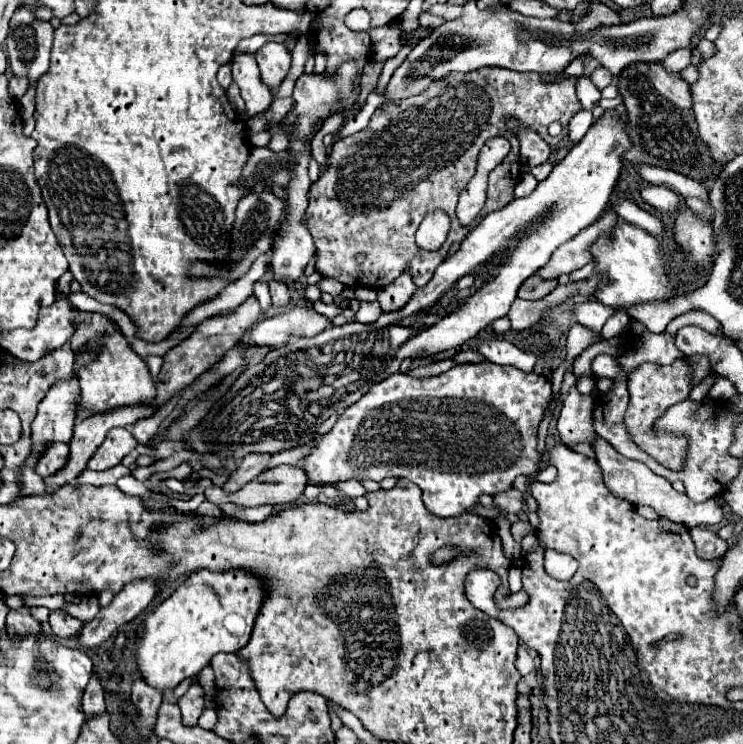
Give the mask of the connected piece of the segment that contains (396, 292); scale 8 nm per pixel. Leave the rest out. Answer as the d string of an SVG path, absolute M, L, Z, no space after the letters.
M405 272L403 276L399 276L393 284L389 284L387 288L381 288L377 292L377 300L383 308L383 312L393 312L403 308L403 304L409 302L411 294L415 294L417 286L413 284L413 278Z

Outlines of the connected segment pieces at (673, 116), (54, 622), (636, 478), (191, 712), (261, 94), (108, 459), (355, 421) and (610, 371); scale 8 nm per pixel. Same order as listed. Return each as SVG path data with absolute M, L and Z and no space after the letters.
M639 62L623 70L617 78L617 86L629 116L629 134L633 138L633 148L625 154L625 160L675 170L695 180L707 180L721 172L721 166L711 160L707 146L697 134L689 84L681 74L667 72L661 62Z
M55 610L49 614L49 626L55 632L55 636L71 638L83 628L83 622L79 622L73 616L67 616L67 612L63 612L63 610Z
M597 436L597 440L593 442L593 450L597 454L597 462L603 470L603 480L605 480L605 486L609 488L609 492L617 498L623 498L623 500L629 500L633 506L639 506L639 504L645 504L645 506L651 506L659 516L667 518L667 520L673 520L673 522L679 522L679 524L685 524L687 528L695 528L695 526L711 526L711 524L719 524L723 520L723 510L719 506L719 502L713 498L713 500L707 500L703 504L693 504L685 494L677 492L669 480L657 476L655 472L651 472L643 462L635 462L635 460L627 460L623 458L617 450L613 450L609 446L609 442L605 442L603 438Z
M195 680L195 682L189 686L187 694L177 700L177 704L179 704L179 708L181 708L183 724L185 724L185 726L195 726L197 720L199 720L199 716L201 716L201 712L203 712L203 708L205 708L205 698L203 698L203 688L201 688L201 684Z
M237 52L231 58L233 80L241 88L241 96L245 100L245 116L251 118L269 108L273 96L267 86L263 86L259 78L259 66L255 62L255 54Z
M113 428L107 432L107 438L91 456L87 468L89 470L107 470L117 466L133 448L137 448L137 440L127 428Z
M481 362L481 364L463 364L463 366L455 366L439 376L427 376L427 378L413 378L409 374L393 374L391 378L385 378L383 382L371 386L371 390L367 394L363 394L363 398L359 402L355 402L353 406L349 406L337 420L337 424L333 426L331 432L327 432L325 436L319 438L317 446L311 450L311 454L305 458L303 462L303 470L309 474L313 484L335 484L337 480L375 480L381 482L383 478L395 476L395 478L407 478L411 482L415 482L421 490L423 490L423 502L427 506L427 510L435 516L459 516L463 512L467 512L469 508L479 504L479 496L483 494L501 494L513 488L513 480L523 474L523 476L535 476L541 470L541 462L543 456L537 452L537 430L539 424L543 420L543 412L547 408L551 400L551 382L545 376L539 376L535 372L523 372L515 366L499 366L499 364L491 364L491 362Z
M599 354L593 364L591 364L591 370L597 378L609 378L609 380L615 380L623 374L621 366L619 366L619 360L615 356L609 356L609 354Z

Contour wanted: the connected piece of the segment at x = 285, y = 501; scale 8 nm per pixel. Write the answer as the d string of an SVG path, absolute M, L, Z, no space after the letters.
M281 464L263 470L257 478L247 482L247 486L243 486L243 490L237 490L235 494L227 494L221 486L211 484L205 490L205 498L217 506L227 502L235 502L241 506L261 506L261 504L289 506L297 502L297 498L303 494L305 484L307 480L301 468Z

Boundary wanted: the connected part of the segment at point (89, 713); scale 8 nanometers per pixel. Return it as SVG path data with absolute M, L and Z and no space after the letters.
M97 676L91 678L91 682L87 684L85 688L85 694L83 694L83 714L85 718L93 718L93 716L99 716L105 712L105 700L103 700L103 686L99 684Z

